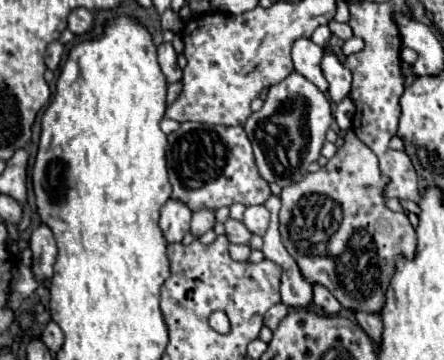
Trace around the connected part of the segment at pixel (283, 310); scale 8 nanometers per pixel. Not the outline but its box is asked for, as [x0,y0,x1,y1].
[265,302,289,330]

